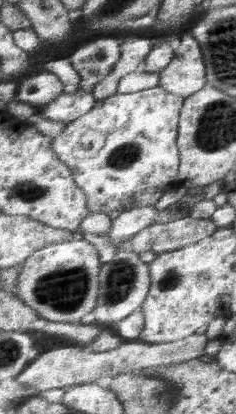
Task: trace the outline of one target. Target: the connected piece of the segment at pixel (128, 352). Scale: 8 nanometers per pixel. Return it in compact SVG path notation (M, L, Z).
M194 334L186 339L175 340L170 343L151 344L143 341L125 342L119 348L109 352L95 352L89 350L84 344L72 346L61 346L45 351L26 372L17 377L17 382L22 385L31 385L37 391L53 390L53 388L74 387L85 383L108 383L123 373L134 373L135 370L142 371L147 367L161 367L179 364L191 359L201 357L205 352L205 344L208 339L206 334Z

